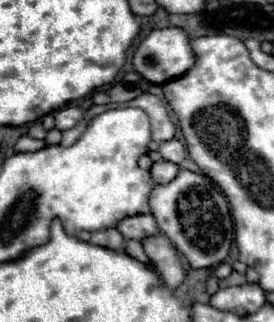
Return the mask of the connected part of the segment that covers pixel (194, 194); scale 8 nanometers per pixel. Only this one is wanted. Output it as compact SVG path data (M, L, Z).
M181 170L179 176L169 184L155 186L149 204L153 216L157 218L159 230L175 244L175 248L191 262L193 268L211 268L229 256L233 242L229 204L219 186L215 186L215 182L211 182L207 176Z

